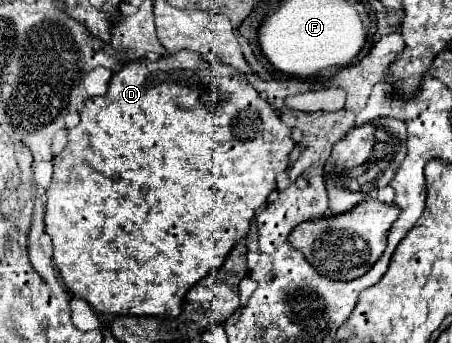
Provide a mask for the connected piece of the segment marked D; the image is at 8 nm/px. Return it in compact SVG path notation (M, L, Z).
M180 51L172 57L160 57L158 61L138 59L122 65L112 75L106 95L90 97L86 101L80 111L80 123L70 129L66 147L54 157L54 175L46 189L46 233L52 237L54 265L58 267L66 289L86 299L102 315L178 317L186 291L196 285L200 277L218 269L230 249L246 237L256 209L266 203L268 193L276 189L276 175L288 169L292 149L294 141L290 129L280 123L274 109L260 99L246 75L230 65L206 61L196 51Z

